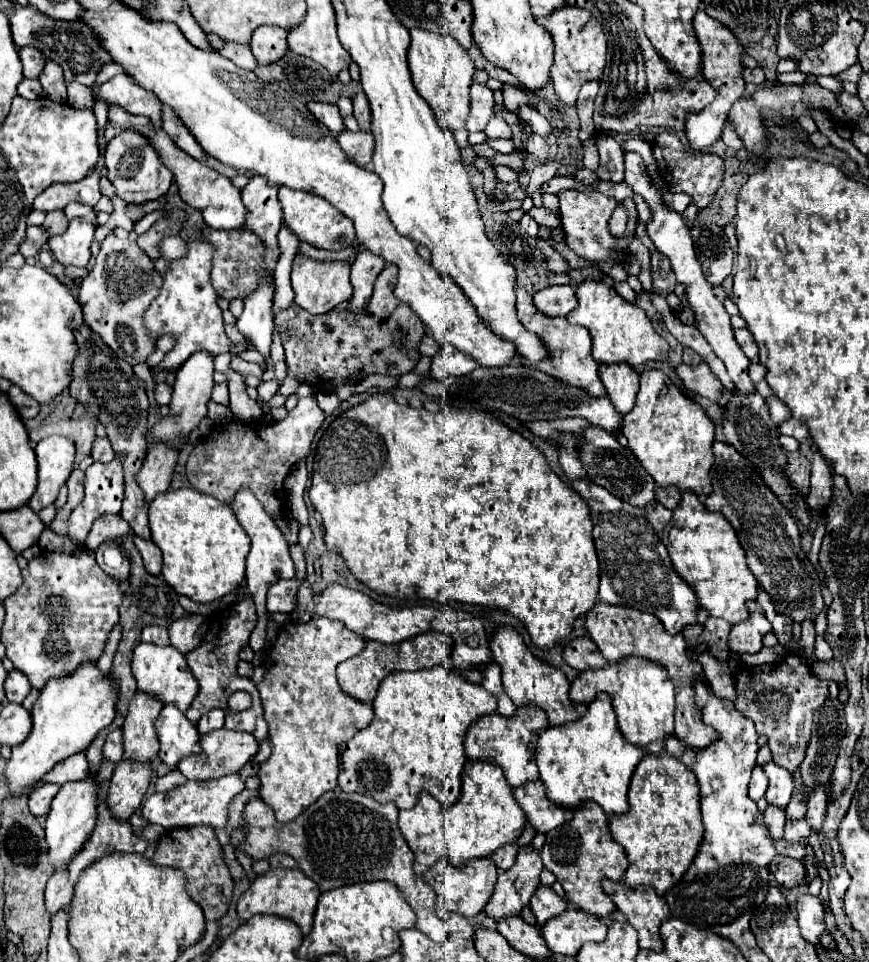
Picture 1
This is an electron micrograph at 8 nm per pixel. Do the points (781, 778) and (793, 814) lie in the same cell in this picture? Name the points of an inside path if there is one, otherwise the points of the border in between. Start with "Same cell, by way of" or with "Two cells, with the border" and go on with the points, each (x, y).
Two cells, with the border (786, 807), (790, 803), (792, 794), (795, 793), (795, 782), (793, 779), (793, 773)

